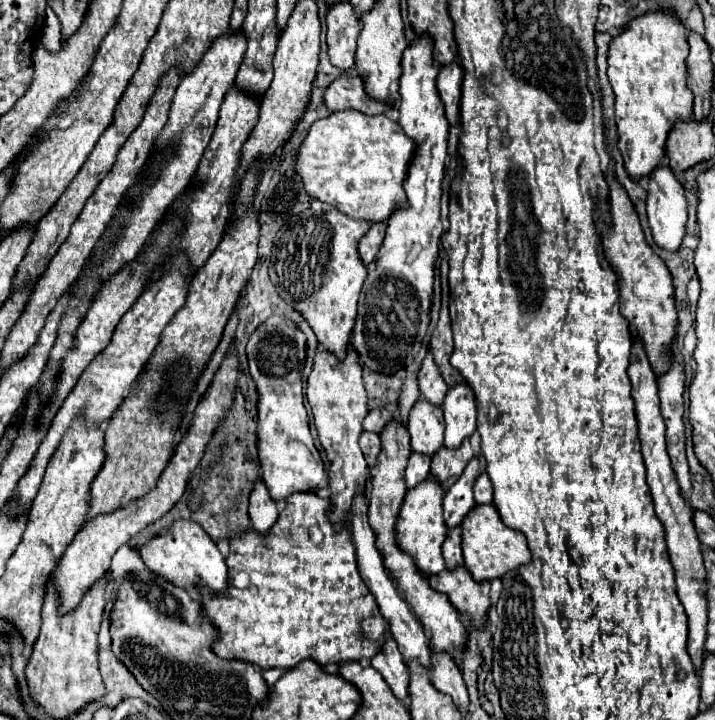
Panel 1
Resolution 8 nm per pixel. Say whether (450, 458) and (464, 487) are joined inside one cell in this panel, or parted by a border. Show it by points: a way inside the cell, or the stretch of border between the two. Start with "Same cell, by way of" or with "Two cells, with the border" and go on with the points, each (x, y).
Two cells, with the border (445, 490), (450, 489), (456, 483), (462, 476), (466, 465), (475, 456)

